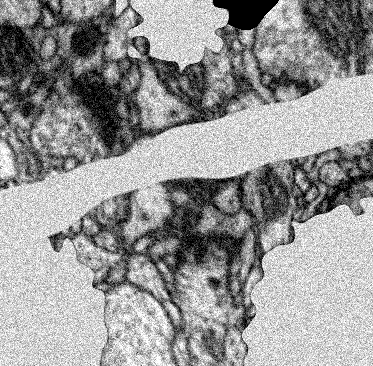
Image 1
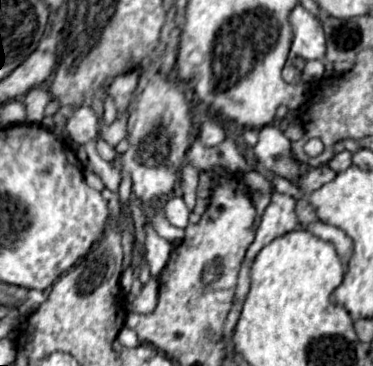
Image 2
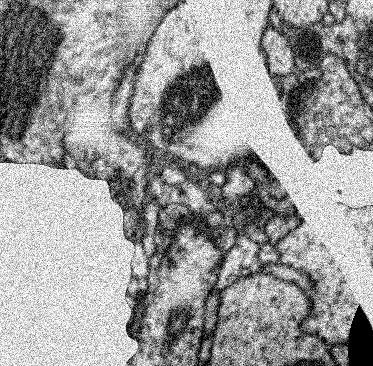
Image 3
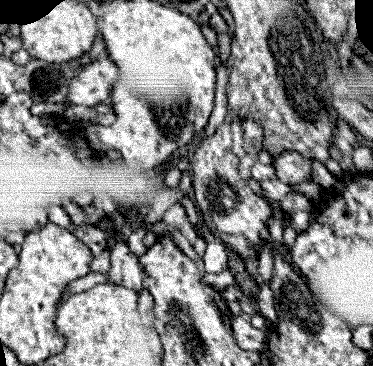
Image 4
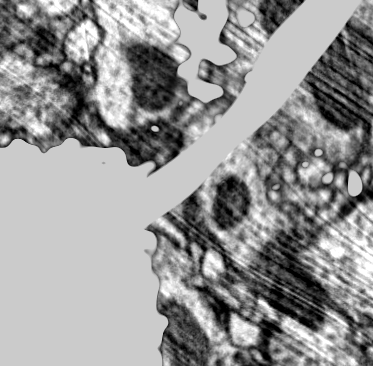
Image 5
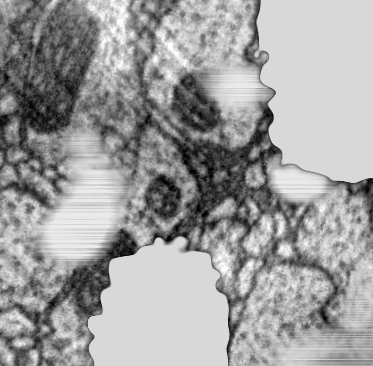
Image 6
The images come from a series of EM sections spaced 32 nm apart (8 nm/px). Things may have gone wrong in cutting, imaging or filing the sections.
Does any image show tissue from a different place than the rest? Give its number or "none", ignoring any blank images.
none

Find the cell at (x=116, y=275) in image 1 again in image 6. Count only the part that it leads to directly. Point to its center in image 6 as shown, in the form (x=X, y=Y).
(x=281, y=227)

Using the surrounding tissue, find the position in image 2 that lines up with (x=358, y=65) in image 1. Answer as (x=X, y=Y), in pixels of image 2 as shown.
(x=61, y=63)

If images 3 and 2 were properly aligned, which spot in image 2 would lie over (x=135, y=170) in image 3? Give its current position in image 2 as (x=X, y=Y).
(x=177, y=129)

